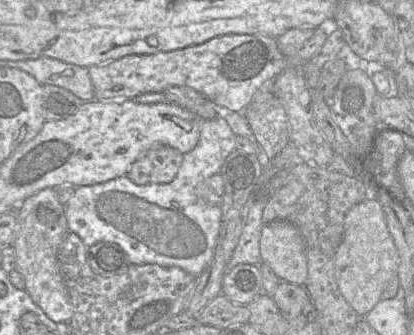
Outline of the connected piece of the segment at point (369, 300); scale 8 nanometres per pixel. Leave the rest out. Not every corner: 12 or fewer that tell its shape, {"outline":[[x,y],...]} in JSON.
{"outline":[[366,198],[346,213],[334,268],[361,317],[398,275],[383,209]]}

